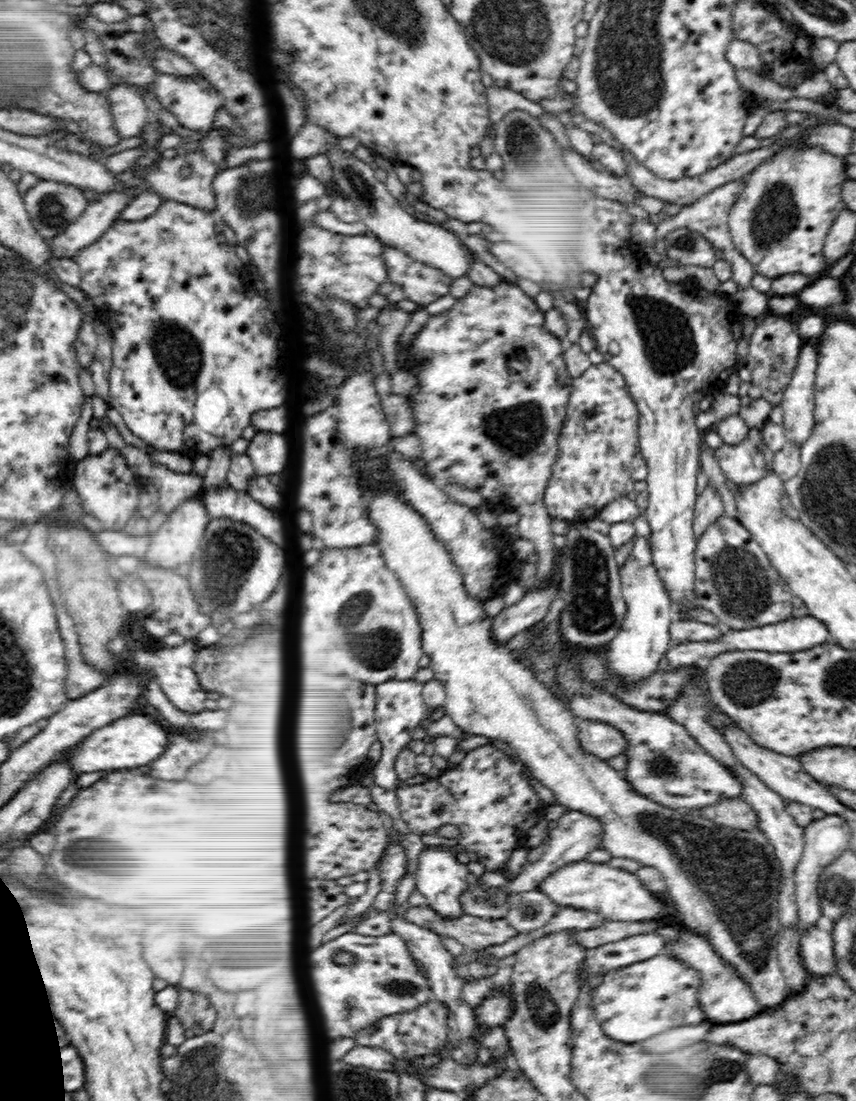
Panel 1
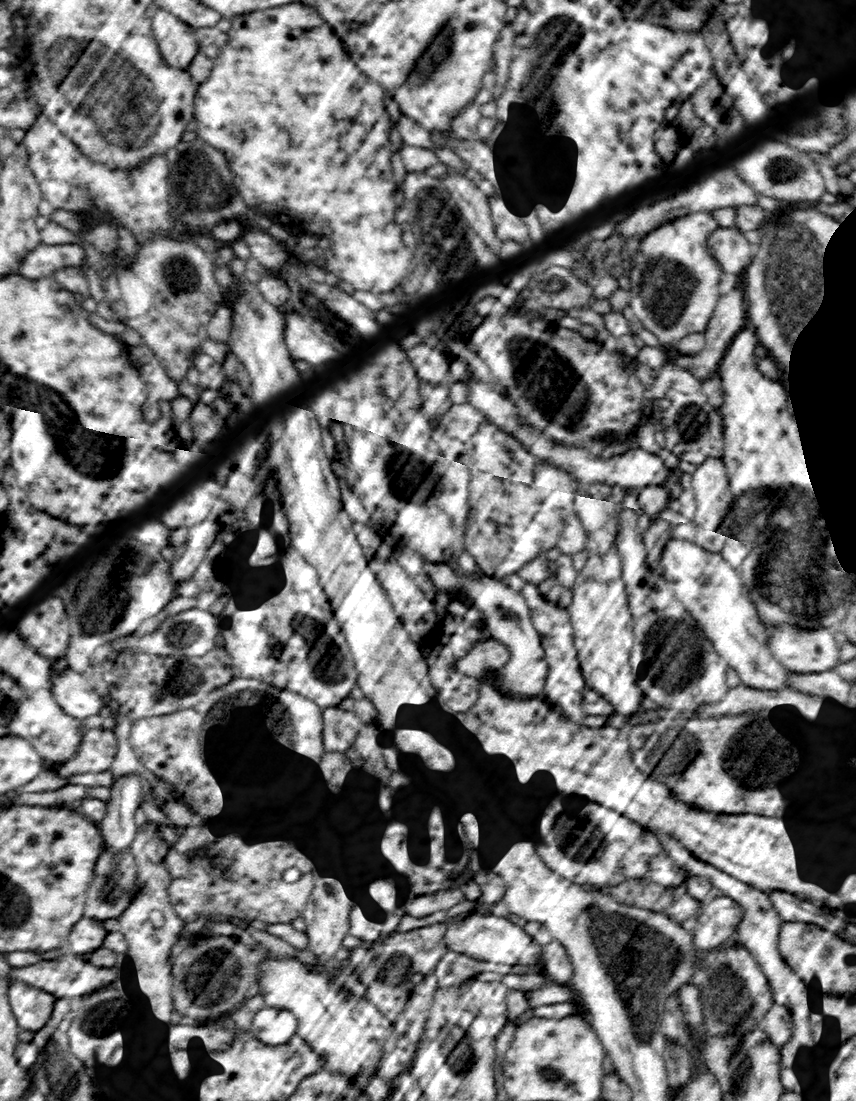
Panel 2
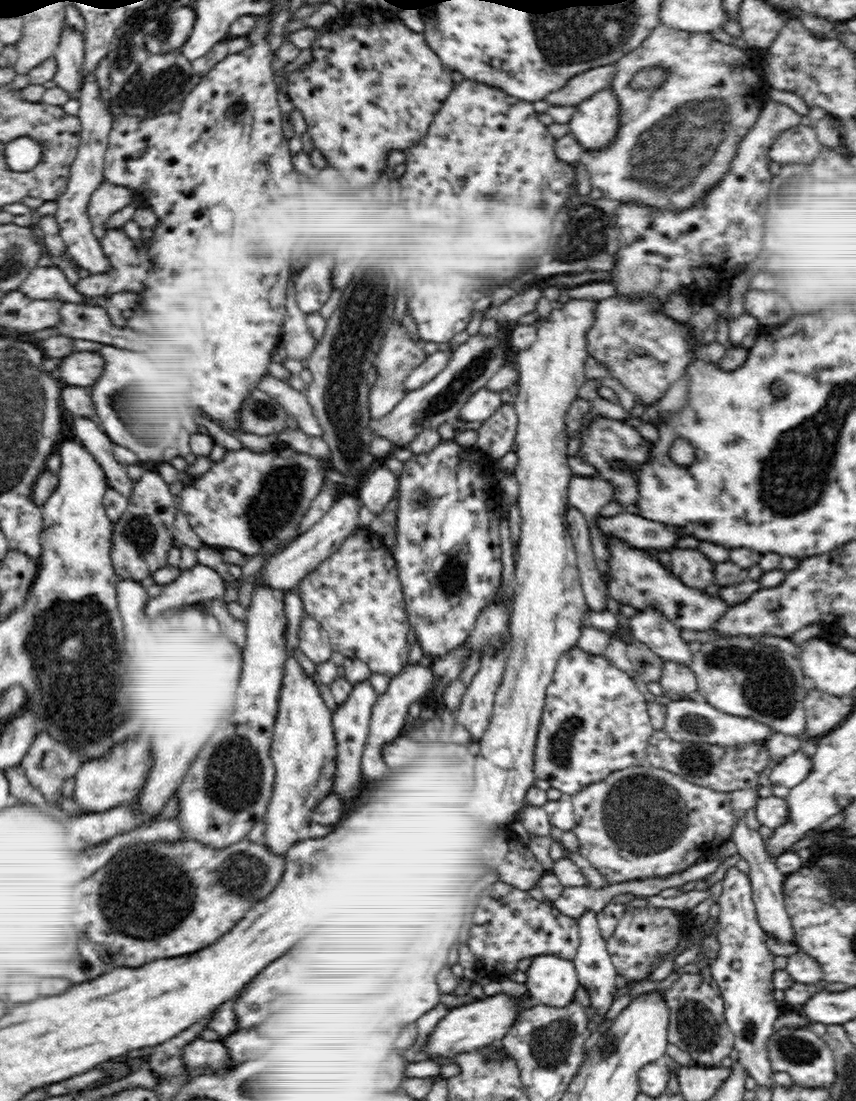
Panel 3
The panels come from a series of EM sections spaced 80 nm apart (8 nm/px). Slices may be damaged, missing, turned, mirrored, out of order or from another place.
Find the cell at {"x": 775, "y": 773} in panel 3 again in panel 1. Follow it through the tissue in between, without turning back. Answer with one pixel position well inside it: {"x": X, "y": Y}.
{"x": 173, "y": 668}

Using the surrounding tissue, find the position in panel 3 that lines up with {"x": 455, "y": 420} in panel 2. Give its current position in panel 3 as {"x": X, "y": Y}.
{"x": 365, "y": 537}

